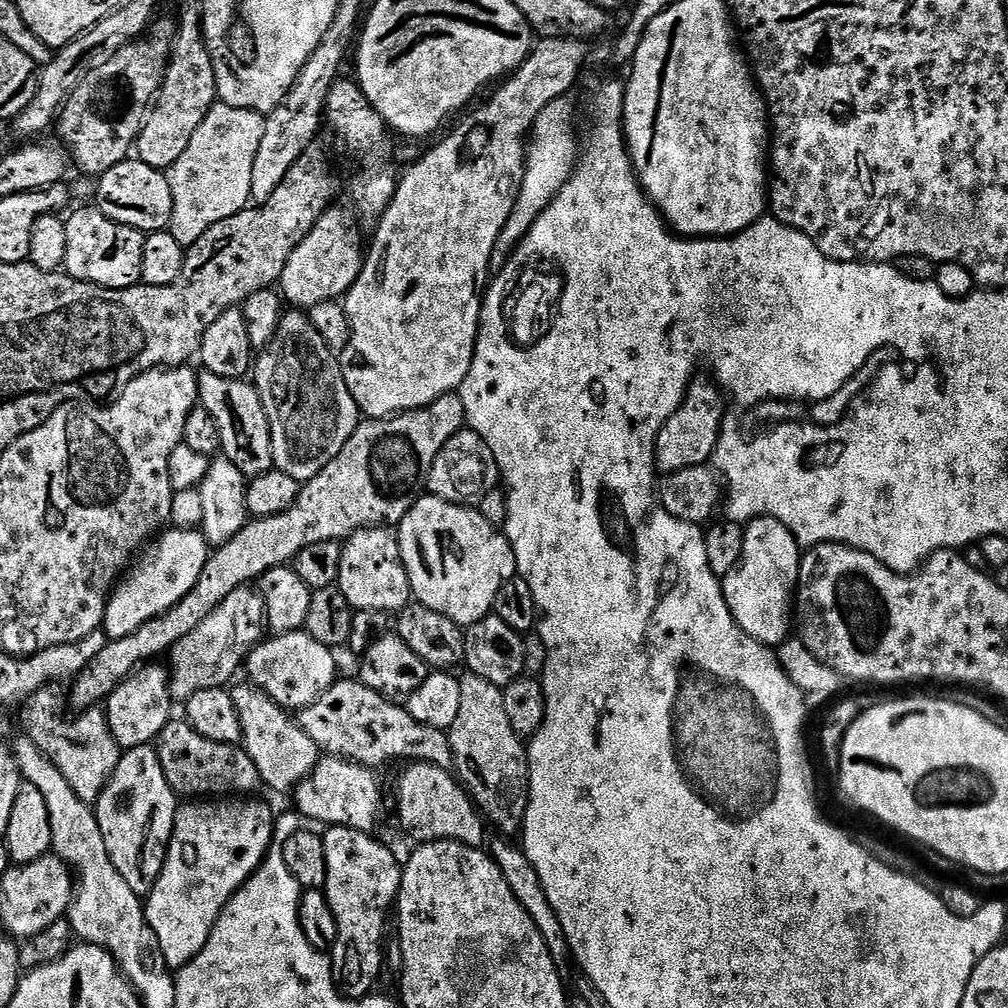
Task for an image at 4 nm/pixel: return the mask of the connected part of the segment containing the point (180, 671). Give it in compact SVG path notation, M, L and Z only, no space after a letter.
M244 585L230 594L210 614L210 618L196 627L193 632L186 634L182 642L172 647L170 653L170 683L172 698L176 702L186 702L198 690L223 688L233 683L232 675L241 671L246 660L246 652L251 651L262 639L266 632L267 612L265 600L257 589Z

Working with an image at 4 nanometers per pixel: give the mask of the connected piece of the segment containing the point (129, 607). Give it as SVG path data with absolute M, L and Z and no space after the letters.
M169 527L139 557L140 568L133 567L112 589L102 625L109 640L126 638L148 620L153 620L155 616L161 616L163 612L173 608L191 590L194 582L198 582L209 555L210 545L205 540L203 531Z

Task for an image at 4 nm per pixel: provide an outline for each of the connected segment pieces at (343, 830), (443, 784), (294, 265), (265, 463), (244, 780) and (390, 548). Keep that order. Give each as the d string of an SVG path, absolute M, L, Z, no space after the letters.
M334 826L333 828L325 827L322 835L324 837L324 845L326 846L326 882L322 891L326 894L326 902L330 902L330 910L334 910L334 922L338 922L338 938L334 942L330 959L332 961L332 977L336 983L336 987L340 989L340 993L347 996L350 1000L360 1000L364 996L369 995L373 991L372 988L376 984L376 979L380 976L380 967L384 964L384 927L388 924L388 912L393 911L396 897L400 894L400 873L402 871L401 857L396 857L386 845L370 832L362 830L354 830L346 826Z
M412 762L400 776L400 785L396 788L396 812L400 815L400 824L410 839L420 844L428 844L432 840L453 840L471 848L483 849L484 828L486 821L480 815L473 799L468 795L468 789L449 769L439 768L427 762Z
M333 206L327 212L323 212L318 218L314 230L310 230L310 234L306 234L306 238L302 238L298 250L294 250L294 254L290 254L290 262L286 266L286 270L282 270L278 288L283 299L293 309L307 310L318 306L318 302L340 300L348 295L354 282L360 277L360 272L364 269L366 248L365 245L360 245L360 232L356 229L357 217L351 211L349 212L343 212L339 206Z
M201 371L199 407L210 410L218 425L220 452L223 459L234 462L246 478L261 476L274 468L274 442L270 438L270 422L262 406L255 383L247 379L231 380L213 372Z
M173 718L160 732L154 747L162 762L166 782L180 798L248 798L261 791L258 766L243 747L222 742L210 742L190 726L187 719Z
M391 527L363 528L343 541L338 586L354 610L382 610L399 613L413 599L412 587L402 562L399 535Z

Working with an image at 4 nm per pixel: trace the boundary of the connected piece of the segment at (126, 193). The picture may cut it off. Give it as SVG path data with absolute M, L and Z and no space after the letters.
M129 158L98 177L94 184L94 204L106 218L147 234L165 231L171 225L174 194L170 194L170 182L161 169Z

